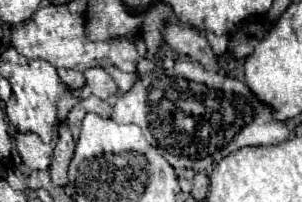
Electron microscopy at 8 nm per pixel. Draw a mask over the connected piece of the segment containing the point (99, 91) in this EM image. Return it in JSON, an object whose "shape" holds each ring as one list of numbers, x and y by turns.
{"shape":[[90,68,88,70,88,82,86,82,86,86,82,90,76,90,74,94,78,98,88,98,90,94,94,94,94,96,106,100,108,96,116,94,116,90,118,90,116,82,110,78,110,74,104,68]]}

